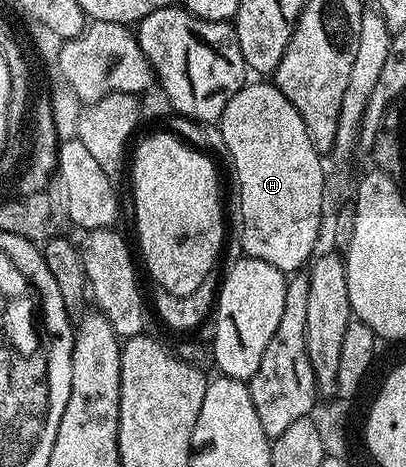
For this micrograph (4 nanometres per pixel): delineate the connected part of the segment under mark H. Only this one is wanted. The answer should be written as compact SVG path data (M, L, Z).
M273 83L267 85L243 85L228 107L224 107L220 118L222 141L230 152L230 161L234 164L234 177L238 180L238 209L242 212L242 245L240 249L245 256L264 259L272 263L287 275L294 275L298 269L315 256L318 245L318 232L322 229L322 197L327 196L326 178L322 173L323 154L312 143L304 119L292 107L292 103Z

